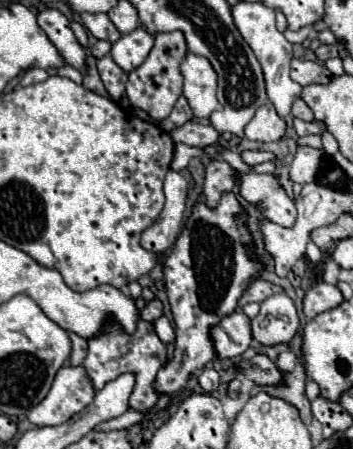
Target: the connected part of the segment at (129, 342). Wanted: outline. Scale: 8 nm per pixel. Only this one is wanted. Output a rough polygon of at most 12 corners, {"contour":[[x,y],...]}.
{"contour":[[139,319],[135,335],[109,325],[89,339],[83,367],[95,391],[135,375],[129,407],[149,413],[167,347]]}

